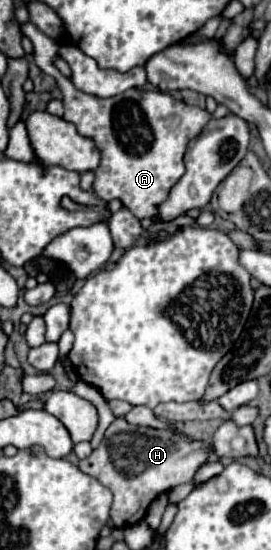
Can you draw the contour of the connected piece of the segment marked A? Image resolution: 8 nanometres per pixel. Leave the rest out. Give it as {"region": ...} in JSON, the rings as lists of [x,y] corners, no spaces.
{"region":[[[22,23],[20,29],[34,45],[36,65],[56,79],[62,93],[64,119],[74,123],[82,137],[94,139],[102,155],[100,165],[94,171],[94,193],[104,201],[122,201],[122,205],[138,219],[150,219],[156,215],[158,205],[166,199],[172,185],[184,175],[184,153],[188,141],[200,135],[212,115],[206,109],[176,101],[172,95],[162,91],[128,89],[126,93],[108,99],[82,93],[50,63],[58,57],[56,41],[48,39],[32,23]]]}

